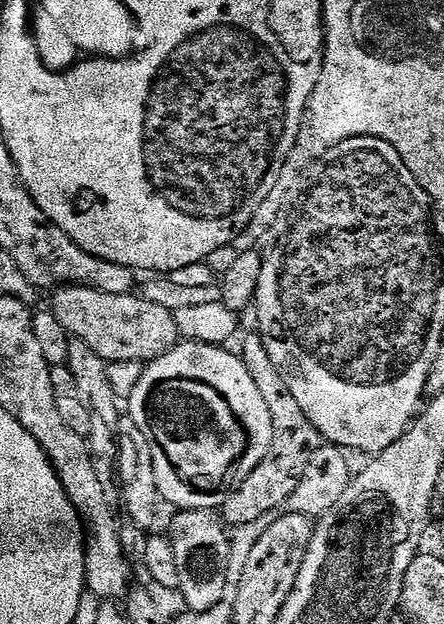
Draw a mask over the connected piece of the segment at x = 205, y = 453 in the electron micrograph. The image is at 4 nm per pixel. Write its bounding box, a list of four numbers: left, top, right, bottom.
[126,344,255,512]

